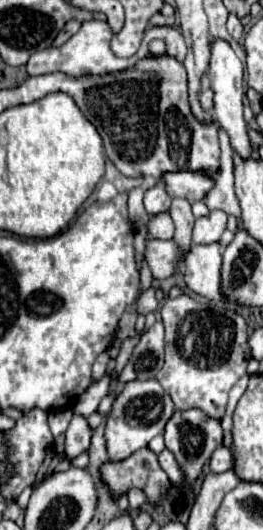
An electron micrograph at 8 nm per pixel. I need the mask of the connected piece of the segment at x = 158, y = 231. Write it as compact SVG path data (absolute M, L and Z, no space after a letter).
M161 213L149 219L149 237L153 239L171 239L175 235L175 223L169 213Z

